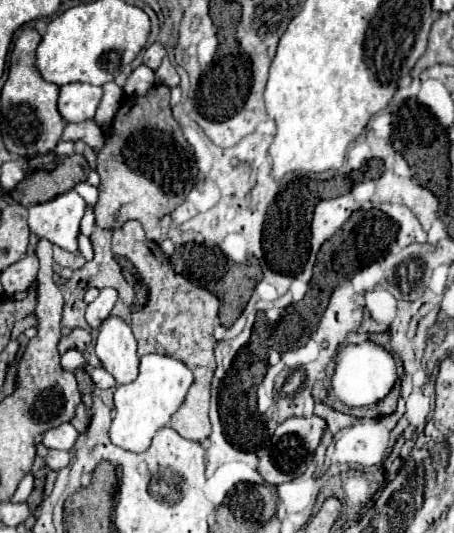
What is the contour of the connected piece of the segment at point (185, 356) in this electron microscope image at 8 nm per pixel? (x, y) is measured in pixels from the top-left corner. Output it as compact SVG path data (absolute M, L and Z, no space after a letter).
M127 221L123 227L113 229L113 245L111 251L115 255L127 257L135 269L139 271L143 283L149 289L149 301L143 307L143 311L133 313L133 335L139 341L139 355L147 353L165 353L175 355L179 361L183 361L195 375L195 381L185 397L185 403L179 407L179 411L171 417L171 427L185 439L191 441L203 441L211 435L211 423L209 423L209 389L211 379L215 373L215 321L219 311L219 299L209 293L203 287L193 285L189 279L177 275L163 251L157 243L149 241L145 237L145 231L139 221Z

